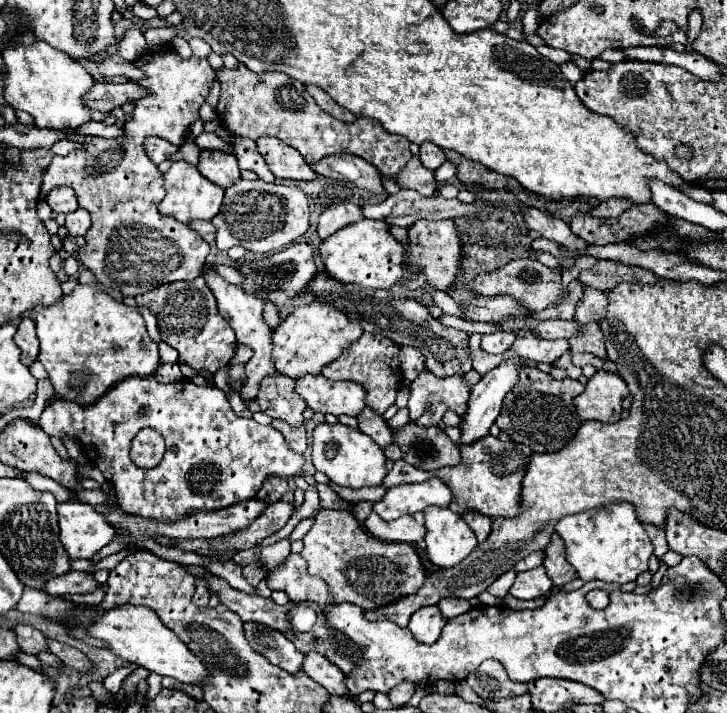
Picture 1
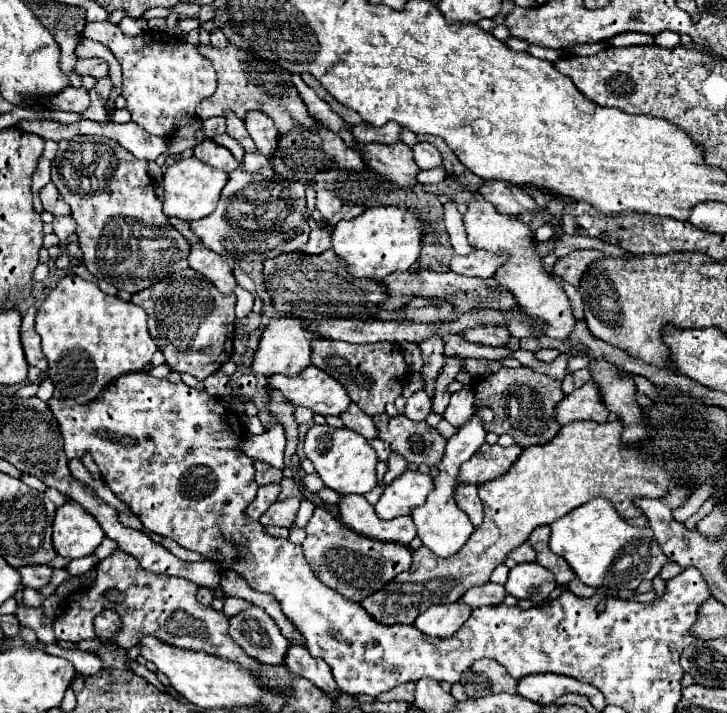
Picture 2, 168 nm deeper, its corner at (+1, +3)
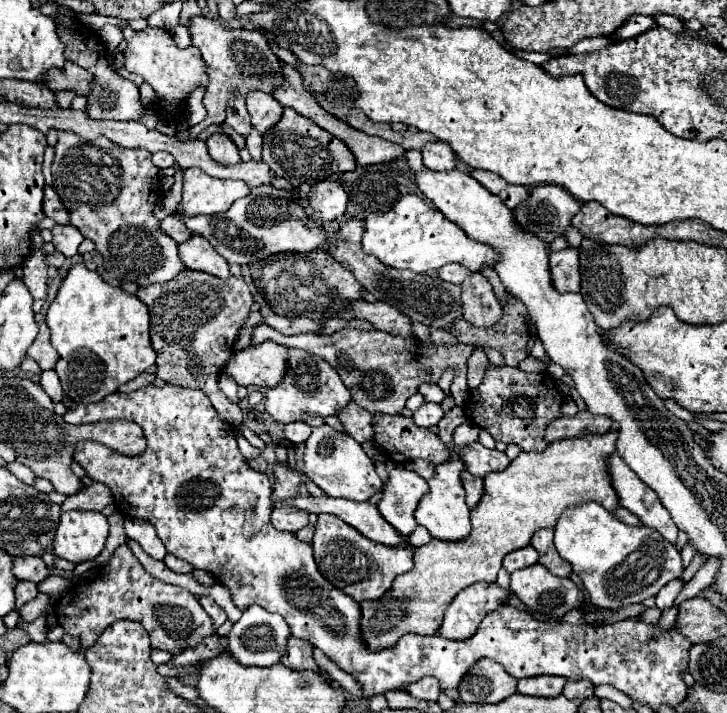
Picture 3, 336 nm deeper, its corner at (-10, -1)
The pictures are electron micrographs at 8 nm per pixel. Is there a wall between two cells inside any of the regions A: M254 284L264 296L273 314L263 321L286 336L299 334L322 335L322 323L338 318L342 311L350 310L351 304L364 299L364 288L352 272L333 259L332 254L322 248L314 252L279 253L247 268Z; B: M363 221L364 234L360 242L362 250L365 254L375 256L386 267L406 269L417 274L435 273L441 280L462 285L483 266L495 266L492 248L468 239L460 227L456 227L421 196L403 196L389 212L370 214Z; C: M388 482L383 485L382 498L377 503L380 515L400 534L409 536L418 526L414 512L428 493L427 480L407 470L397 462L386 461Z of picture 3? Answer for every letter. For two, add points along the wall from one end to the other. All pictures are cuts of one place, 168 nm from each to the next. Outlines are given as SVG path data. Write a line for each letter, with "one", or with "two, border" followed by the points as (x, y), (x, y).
A: two, border (273, 314), (287, 316), (304, 315), (321, 323)
B: two, border (473, 272), (460, 263), (451, 262), (446, 263), (435, 273)
C: one

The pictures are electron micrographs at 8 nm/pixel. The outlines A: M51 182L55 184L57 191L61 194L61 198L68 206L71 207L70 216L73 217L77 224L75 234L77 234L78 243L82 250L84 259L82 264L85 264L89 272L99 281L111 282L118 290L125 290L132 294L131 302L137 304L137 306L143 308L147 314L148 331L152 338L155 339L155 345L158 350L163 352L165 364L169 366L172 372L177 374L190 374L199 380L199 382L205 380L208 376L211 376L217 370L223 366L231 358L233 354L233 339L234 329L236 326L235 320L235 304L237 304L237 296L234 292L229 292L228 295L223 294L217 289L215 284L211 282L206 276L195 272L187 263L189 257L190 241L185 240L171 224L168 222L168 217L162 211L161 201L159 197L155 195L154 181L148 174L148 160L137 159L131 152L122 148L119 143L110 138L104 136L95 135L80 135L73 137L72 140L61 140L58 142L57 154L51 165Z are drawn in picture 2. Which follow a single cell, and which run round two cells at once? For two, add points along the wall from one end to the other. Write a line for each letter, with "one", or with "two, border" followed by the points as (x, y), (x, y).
A: two, border (189, 267), (168, 273), (151, 286), (140, 289), (132, 295)

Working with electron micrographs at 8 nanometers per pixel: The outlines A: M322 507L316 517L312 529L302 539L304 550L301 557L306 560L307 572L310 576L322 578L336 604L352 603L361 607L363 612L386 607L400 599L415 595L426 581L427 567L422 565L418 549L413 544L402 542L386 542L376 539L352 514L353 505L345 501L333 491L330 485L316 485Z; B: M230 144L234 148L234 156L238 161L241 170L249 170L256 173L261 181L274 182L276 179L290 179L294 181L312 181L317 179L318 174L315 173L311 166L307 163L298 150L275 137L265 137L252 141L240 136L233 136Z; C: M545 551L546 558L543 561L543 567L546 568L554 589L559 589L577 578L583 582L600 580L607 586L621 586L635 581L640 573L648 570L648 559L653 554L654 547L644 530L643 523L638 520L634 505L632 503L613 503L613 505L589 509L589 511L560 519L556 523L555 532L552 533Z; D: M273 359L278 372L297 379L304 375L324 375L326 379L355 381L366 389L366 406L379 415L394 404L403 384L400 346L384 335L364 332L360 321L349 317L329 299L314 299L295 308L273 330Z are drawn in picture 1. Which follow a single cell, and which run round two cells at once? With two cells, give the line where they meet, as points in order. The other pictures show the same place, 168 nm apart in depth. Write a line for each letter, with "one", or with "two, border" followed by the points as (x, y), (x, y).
A: two, border (321, 509), (348, 509), (351, 512)
B: two, border (256, 142), (257, 151), (265, 160), (269, 171), (276, 178)
C: two, border (554, 532), (562, 540), (565, 559), (578, 577)
D: two, border (365, 332), (328, 363), (321, 370), (321, 374)

